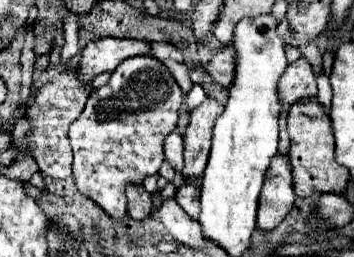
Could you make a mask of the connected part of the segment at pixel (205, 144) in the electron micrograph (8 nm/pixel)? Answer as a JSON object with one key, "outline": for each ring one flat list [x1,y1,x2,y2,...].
{"outline":[[206,97,206,101,190,113,190,125,184,135,184,175,186,177,202,177,212,141,212,127,216,117,224,111,224,107]]}

